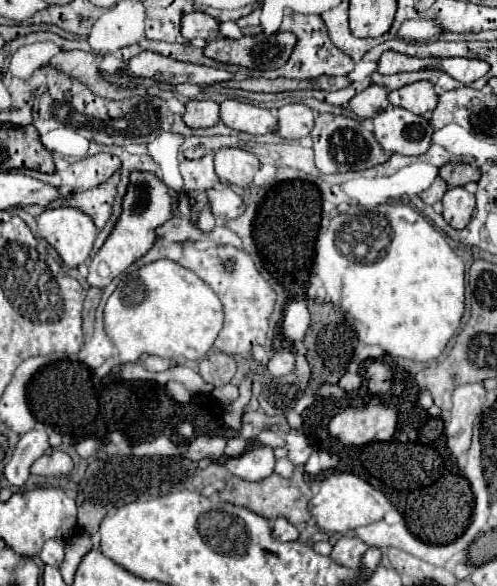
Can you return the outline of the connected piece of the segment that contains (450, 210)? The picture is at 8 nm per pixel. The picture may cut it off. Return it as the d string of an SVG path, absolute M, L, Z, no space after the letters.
M463 187L447 189L443 197L443 219L453 229L465 229L473 217L475 195L467 193Z

